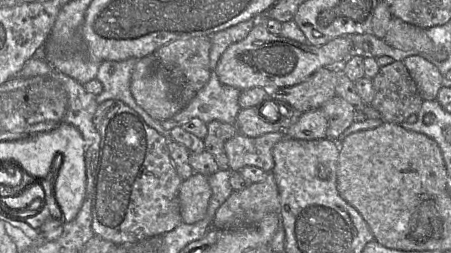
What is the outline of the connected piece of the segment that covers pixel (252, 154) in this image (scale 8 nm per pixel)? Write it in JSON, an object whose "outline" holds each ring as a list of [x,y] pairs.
{"outline":[[[284,132],[267,133],[258,137],[236,134],[224,146],[229,170],[233,173],[246,166],[255,166],[266,173],[272,172],[275,165],[273,148],[285,137]]]}

